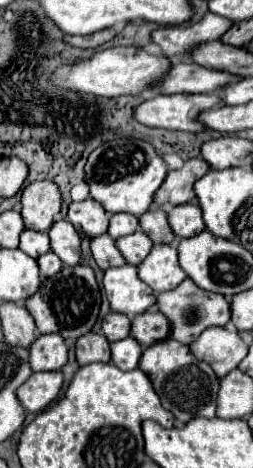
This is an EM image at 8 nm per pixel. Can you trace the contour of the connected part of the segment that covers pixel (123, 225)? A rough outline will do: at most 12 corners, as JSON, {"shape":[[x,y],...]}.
{"shape":[[128,213],[110,217],[108,235],[120,239],[138,231],[138,219]]}

